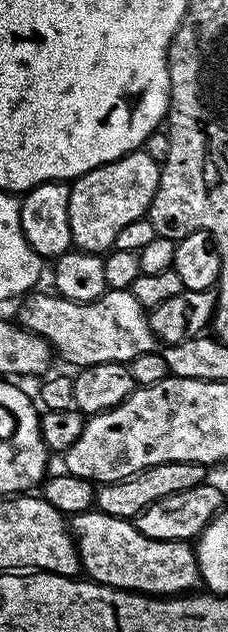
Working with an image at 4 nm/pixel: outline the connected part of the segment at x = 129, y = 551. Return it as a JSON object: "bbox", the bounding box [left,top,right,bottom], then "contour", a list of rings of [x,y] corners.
{"bbox":[69,510,202,597],"contour":[[[91,510],[82,512],[69,521],[74,533],[74,545],[78,548],[78,557],[82,560],[82,572],[95,584],[106,584],[110,588],[122,588],[126,592],[140,592],[143,596],[176,597],[190,594],[194,587],[202,584],[202,575],[198,569],[197,551],[187,541],[173,540],[160,542],[152,538],[144,538],[133,522],[112,518],[108,514]]]}

